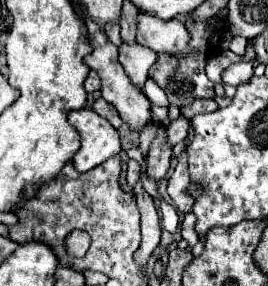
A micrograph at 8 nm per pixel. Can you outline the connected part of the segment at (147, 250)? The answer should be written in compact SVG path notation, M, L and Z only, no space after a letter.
M140 182L134 186L134 192L136 192L138 208L142 214L142 244L140 244L140 250L136 252L136 262L140 266L146 266L150 254L160 244L160 216L154 208L152 198L144 194Z

